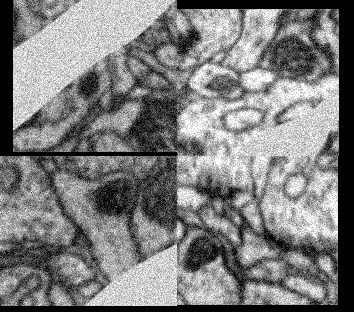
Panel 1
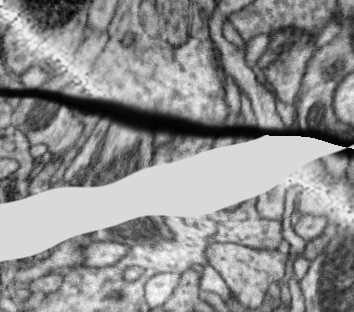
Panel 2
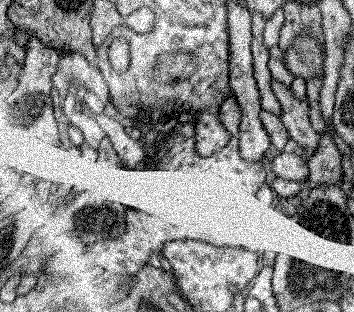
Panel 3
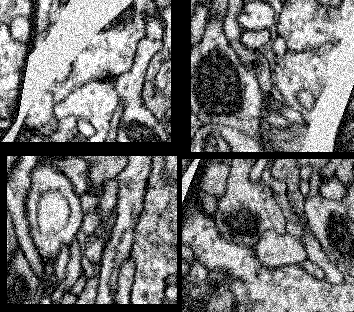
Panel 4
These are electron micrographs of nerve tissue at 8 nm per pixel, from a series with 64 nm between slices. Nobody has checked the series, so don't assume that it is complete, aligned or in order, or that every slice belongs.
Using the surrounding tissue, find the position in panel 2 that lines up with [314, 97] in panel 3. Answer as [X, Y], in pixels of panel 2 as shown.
[285, 111]

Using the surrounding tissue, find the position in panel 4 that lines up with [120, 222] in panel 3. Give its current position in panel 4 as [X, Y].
[215, 224]

